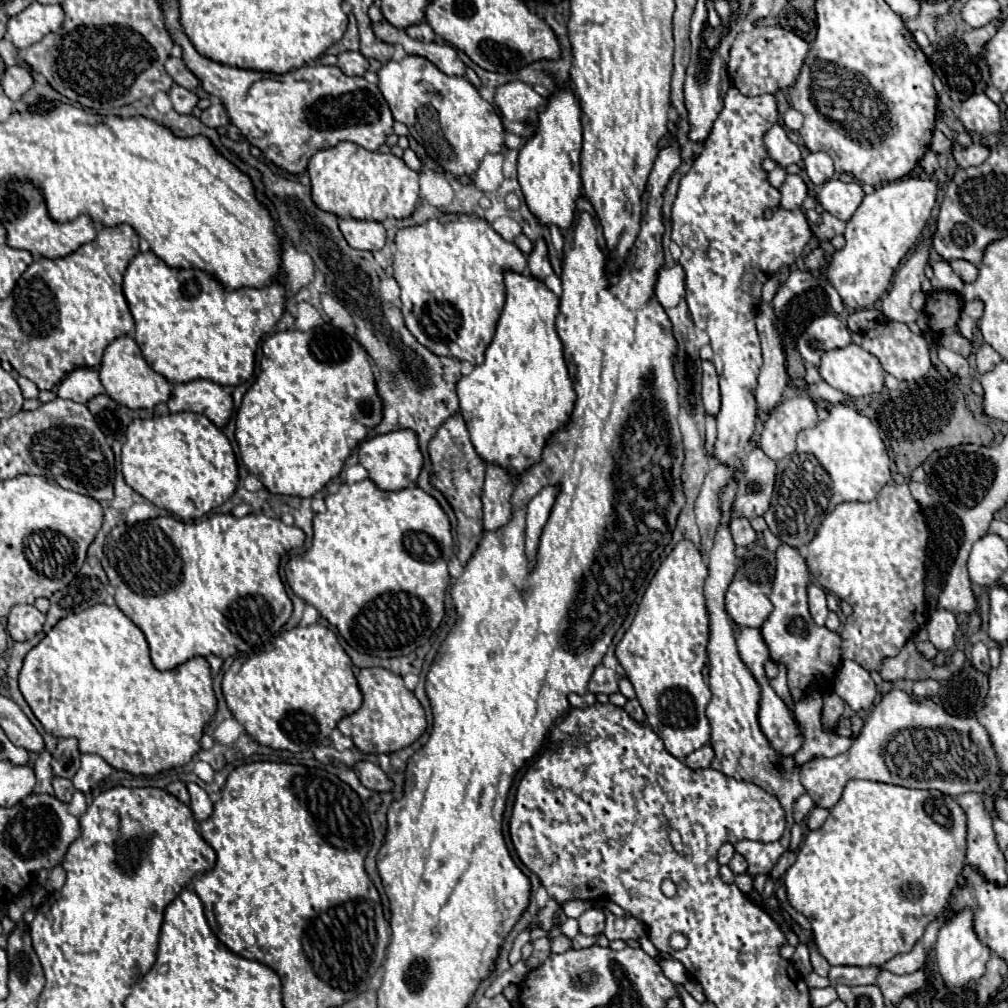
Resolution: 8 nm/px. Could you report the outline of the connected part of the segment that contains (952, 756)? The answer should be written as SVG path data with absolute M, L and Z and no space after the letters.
M895 689L883 695L881 701L873 707L873 713L865 719L861 735L853 739L853 745L845 753L833 759L813 759L799 767L799 775L801 785L805 787L807 795L811 795L815 805L831 809L841 799L845 783L851 779L883 781L913 789L937 789L951 797L967 791L983 793L999 777L999 761L991 747L989 735L985 733L985 727L975 717L951 717L941 705L933 703L931 699L917 699L907 695L905 691Z

